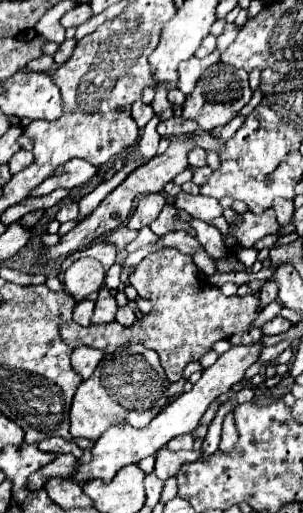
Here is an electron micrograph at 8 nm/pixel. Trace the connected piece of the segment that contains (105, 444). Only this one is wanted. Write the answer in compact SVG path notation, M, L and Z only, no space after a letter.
M254 342L252 346L232 346L228 352L224 352L210 368L206 368L200 376L200 380L192 386L190 392L180 394L178 398L174 398L160 414L158 418L154 418L148 426L144 428L132 428L130 424L126 426L110 426L110 430L106 430L106 434L102 434L102 438L96 440L96 446L92 450L92 462L86 466L80 466L78 474L74 476L76 482L88 482L94 478L100 478L102 482L110 482L116 472L126 466L126 464L136 464L138 460L146 458L146 456L154 456L160 448L164 448L172 438L180 436L180 434L190 434L194 432L194 428L200 424L204 412L208 410L208 406L224 392L228 392L234 384L238 384L240 380L244 380L246 370L258 362L260 352L262 352L264 344L262 342Z

